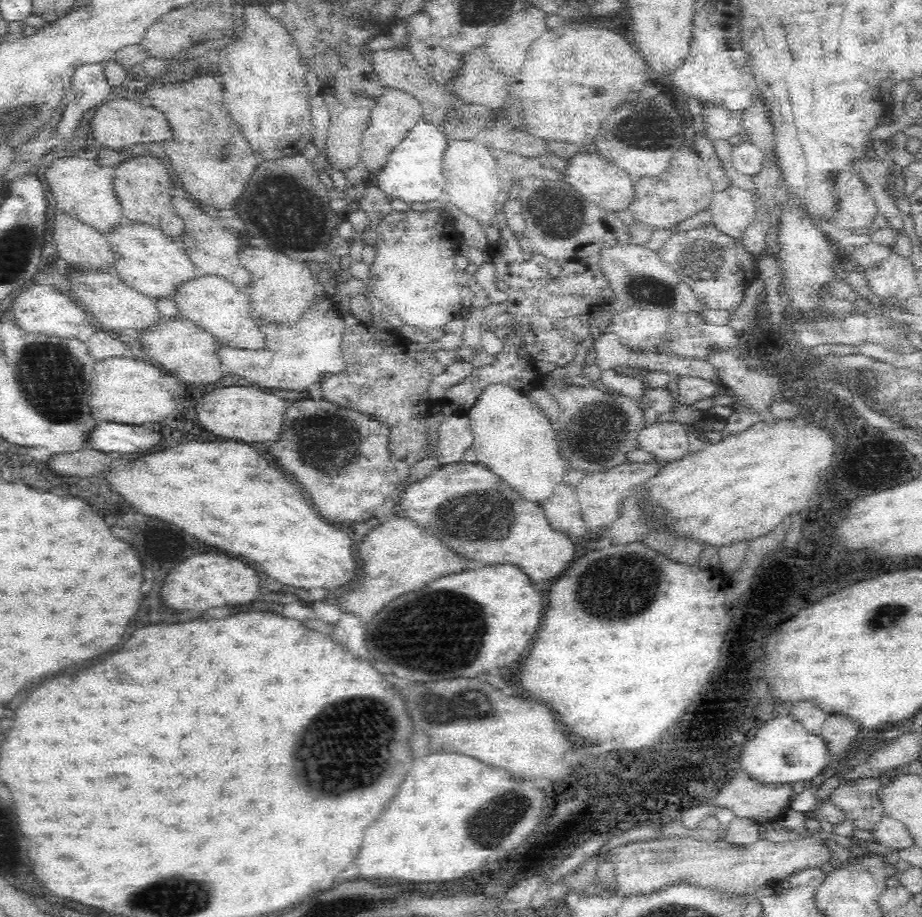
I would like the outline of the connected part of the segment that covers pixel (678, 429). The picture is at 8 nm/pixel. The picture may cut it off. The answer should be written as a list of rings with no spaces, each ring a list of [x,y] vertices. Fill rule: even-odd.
[[[658,421],[640,431],[639,446],[663,463],[680,460],[688,452],[686,432],[687,427],[678,421]]]

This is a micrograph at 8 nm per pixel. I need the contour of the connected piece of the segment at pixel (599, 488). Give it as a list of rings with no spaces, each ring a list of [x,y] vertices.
[[[628,462],[620,466],[600,472],[600,474],[588,474],[580,480],[576,486],[576,496],[582,510],[582,520],[590,530],[600,528],[606,524],[606,520],[615,520],[616,506],[620,498],[628,496],[634,488],[644,484],[645,480],[654,476],[662,464]]]

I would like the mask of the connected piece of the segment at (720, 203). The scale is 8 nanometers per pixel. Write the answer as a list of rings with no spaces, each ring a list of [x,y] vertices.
[[[734,183],[713,193],[707,210],[718,231],[734,239],[741,239],[756,214],[752,193]]]

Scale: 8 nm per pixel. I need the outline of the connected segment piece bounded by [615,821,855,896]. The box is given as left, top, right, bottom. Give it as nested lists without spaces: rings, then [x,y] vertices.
[[[852,822],[844,823],[841,827],[832,826],[828,823],[821,825],[822,834],[812,836],[808,840],[808,844],[804,840],[800,840],[800,836],[792,842],[772,843],[758,839],[750,844],[734,844],[727,840],[716,840],[706,842],[698,838],[690,838],[688,835],[670,835],[668,838],[664,836],[664,842],[636,842],[636,844],[628,844],[618,848],[616,852],[616,876],[618,894],[626,896],[640,892],[650,892],[651,889],[662,888],[664,884],[670,884],[671,881],[682,880],[683,877],[689,877],[689,880],[696,881],[697,884],[713,885],[714,888],[736,889],[737,892],[745,894],[754,894],[759,888],[765,887],[773,882],[790,878],[794,874],[818,868],[820,864],[820,856],[824,854],[826,848],[832,846],[848,846],[852,842],[852,834],[855,826]]]

